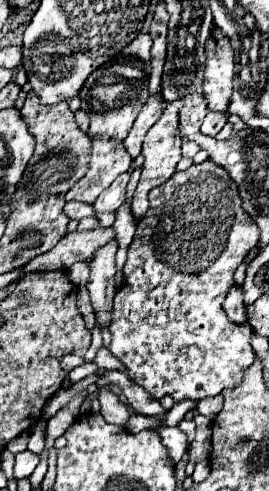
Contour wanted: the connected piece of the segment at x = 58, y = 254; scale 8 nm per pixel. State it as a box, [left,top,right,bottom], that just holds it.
[23,226,115,274]

